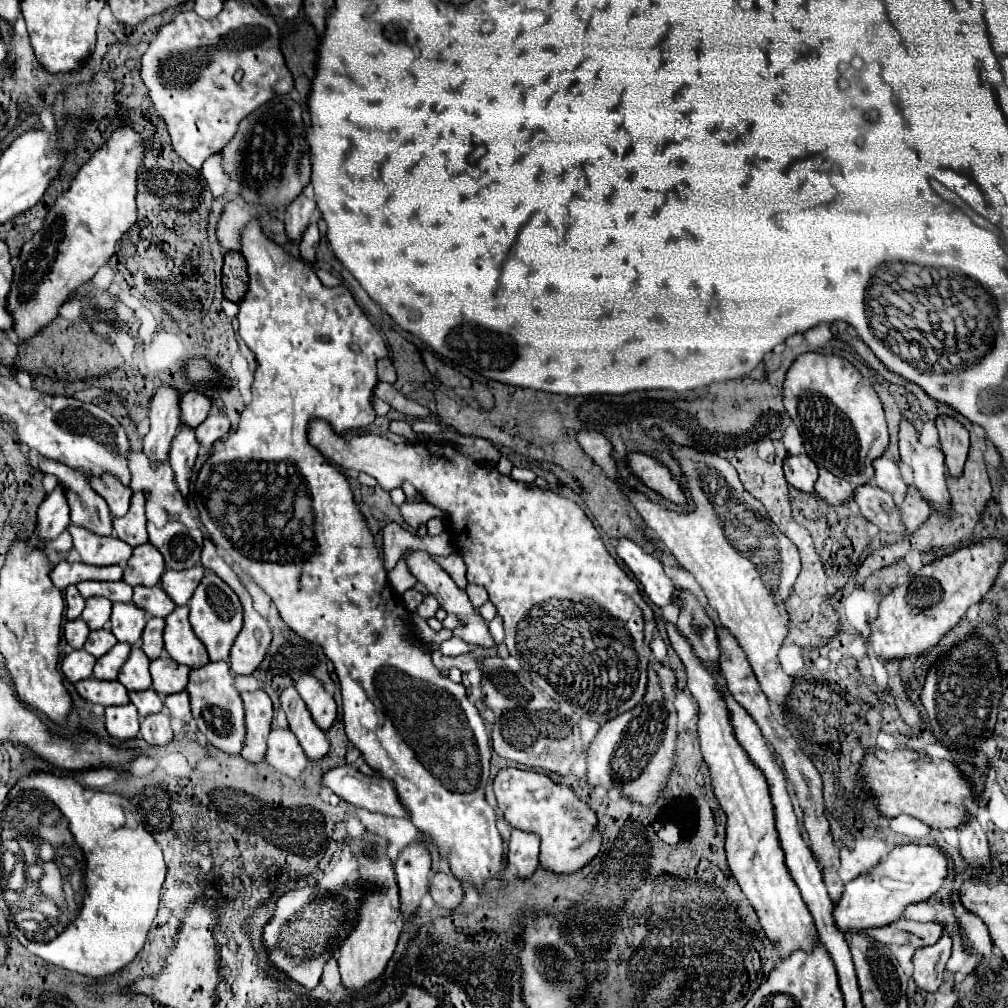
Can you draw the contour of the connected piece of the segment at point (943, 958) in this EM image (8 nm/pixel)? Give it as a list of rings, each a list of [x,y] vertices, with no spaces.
[[[941,935],[941,939],[931,945],[917,949],[913,955],[913,979],[923,991],[937,991],[943,983],[945,963],[951,955],[951,939],[949,935]]]

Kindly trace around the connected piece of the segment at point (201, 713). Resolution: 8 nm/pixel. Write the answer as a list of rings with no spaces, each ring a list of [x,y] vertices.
[[[217,661],[193,669],[189,675],[187,693],[191,697],[191,711],[197,721],[197,727],[207,737],[207,741],[229,755],[239,755],[245,745],[245,711],[241,695],[233,685],[229,663]]]

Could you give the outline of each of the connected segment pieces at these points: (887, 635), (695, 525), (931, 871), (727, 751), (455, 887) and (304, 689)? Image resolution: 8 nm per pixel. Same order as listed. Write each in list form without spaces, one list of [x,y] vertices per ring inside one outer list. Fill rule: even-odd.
[[[991,537],[935,559],[881,599],[875,619],[869,623],[865,643],[873,647],[873,653],[881,663],[903,661],[907,657],[927,653],[963,619],[971,605],[977,605],[983,599],[983,595],[993,587],[1005,561],[1007,545],[1001,539]]]
[[[669,441],[667,445],[687,477],[695,511],[667,511],[645,495],[629,491],[627,495],[655,537],[697,579],[721,623],[737,637],[753,665],[763,693],[783,705],[793,679],[781,671],[777,651],[787,635],[783,599],[789,595],[799,575],[799,553],[795,545],[767,519],[763,505],[747,495],[739,483],[735,467],[727,459],[699,453],[691,447],[679,447]]]
[[[901,845],[895,847],[887,859],[875,865],[867,875],[861,875],[845,885],[841,899],[833,907],[833,919],[841,933],[863,931],[871,927],[883,927],[897,921],[903,909],[911,903],[927,901],[941,887],[947,875],[947,857],[941,849],[931,845]]]
[[[667,625],[669,641],[681,661],[687,667],[687,683],[693,693],[693,697],[699,703],[699,743],[705,757],[705,763],[711,769],[713,779],[713,791],[719,799],[721,809],[727,813],[727,861],[729,867],[751,901],[753,909],[759,915],[759,921],[767,933],[767,937],[777,947],[777,957],[787,959],[797,949],[801,951],[813,951],[815,943],[819,943],[817,927],[811,919],[811,913],[807,911],[807,905],[803,905],[803,899],[799,895],[799,889],[795,887],[789,871],[785,869],[785,857],[779,847],[777,831],[775,831],[775,817],[773,817],[773,805],[767,789],[767,781],[763,779],[763,773],[757,771],[753,763],[749,763],[747,753],[739,747],[733,729],[729,725],[727,709],[723,707],[723,699],[719,699],[719,693],[715,691],[715,677],[695,659],[691,645],[687,639],[683,639],[675,625]]]
[[[435,873],[431,879],[431,897],[437,905],[447,907],[447,909],[455,909],[461,899],[463,899],[463,887],[461,883],[453,877],[453,875],[445,875],[445,873]]]
[[[303,675],[303,679],[299,679],[299,683],[295,683],[295,689],[301,695],[301,699],[305,701],[309,713],[313,715],[313,721],[323,731],[329,731],[333,721],[335,721],[335,717],[337,717],[333,697],[329,697],[325,693],[323,685],[311,675]]]

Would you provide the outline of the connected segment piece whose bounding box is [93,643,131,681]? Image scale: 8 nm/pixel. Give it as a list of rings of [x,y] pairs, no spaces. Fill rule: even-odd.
[[[117,643],[107,655],[103,655],[103,657],[95,663],[93,677],[95,677],[95,679],[101,679],[101,681],[103,681],[103,679],[107,679],[107,681],[117,679],[117,673],[119,673],[119,669],[123,667],[123,663],[127,661],[129,651],[131,651],[131,645],[129,645],[129,643]]]

